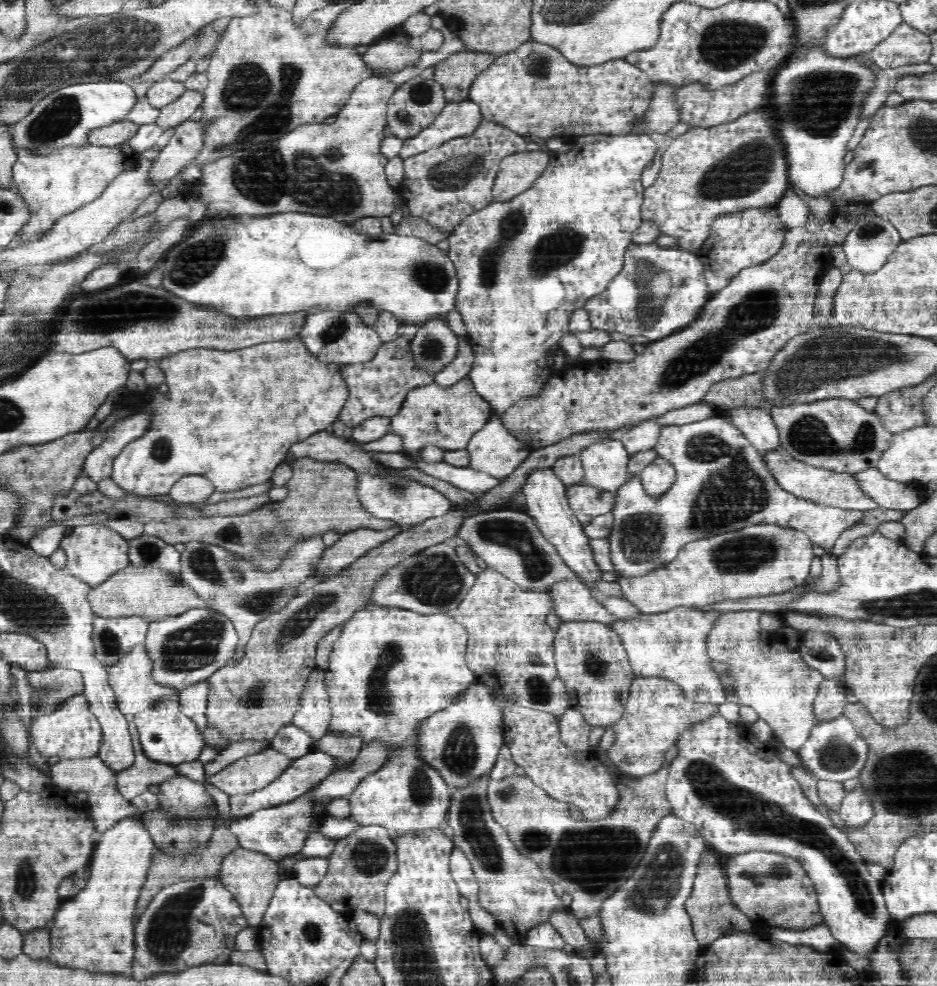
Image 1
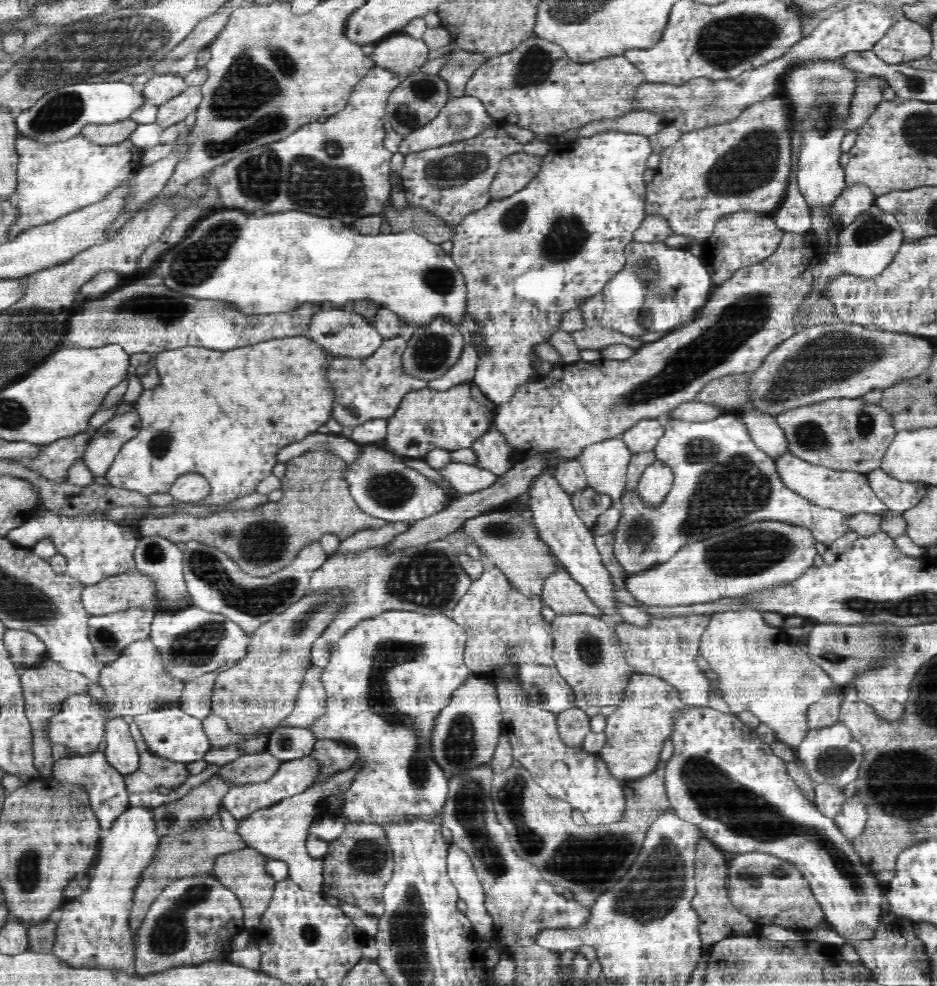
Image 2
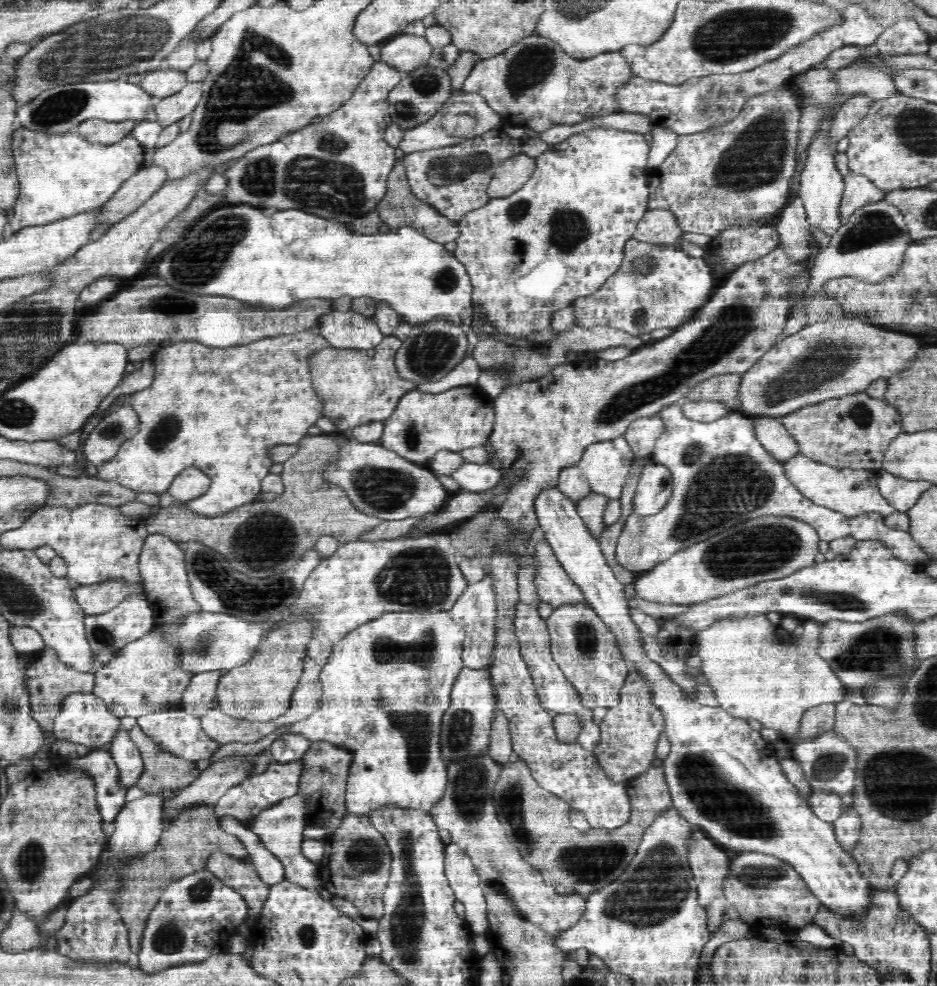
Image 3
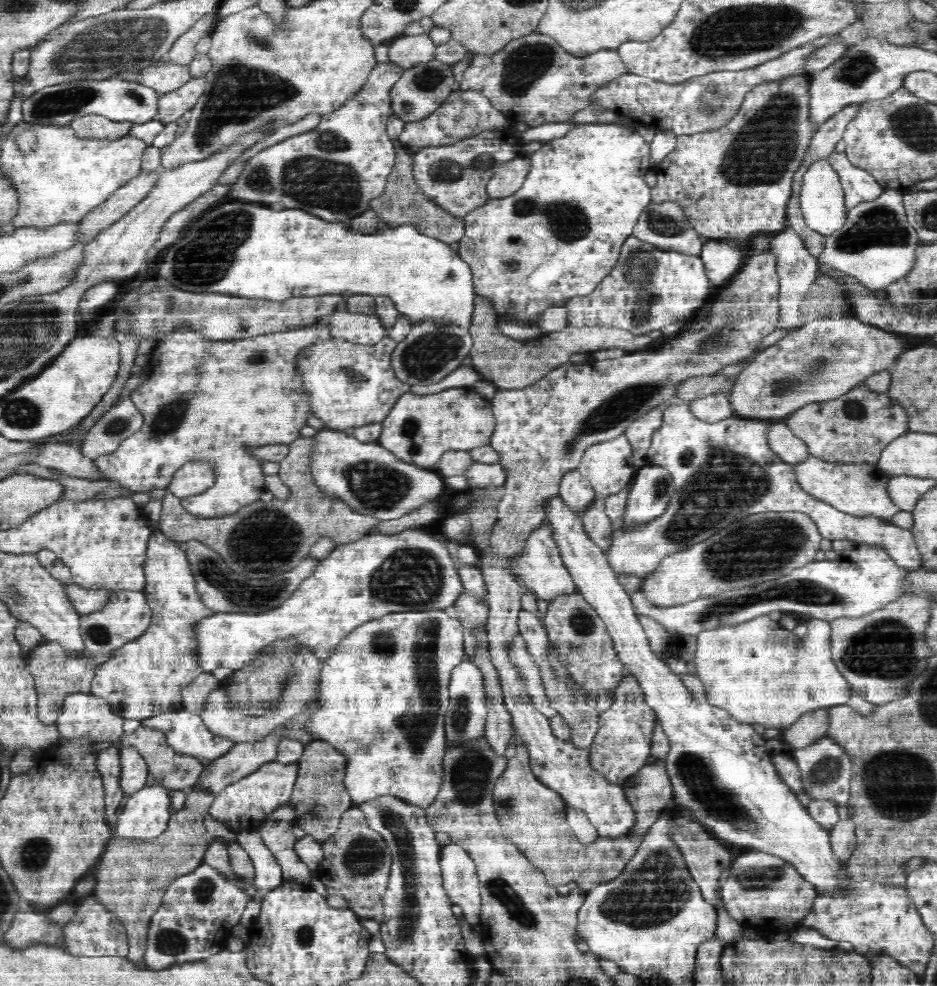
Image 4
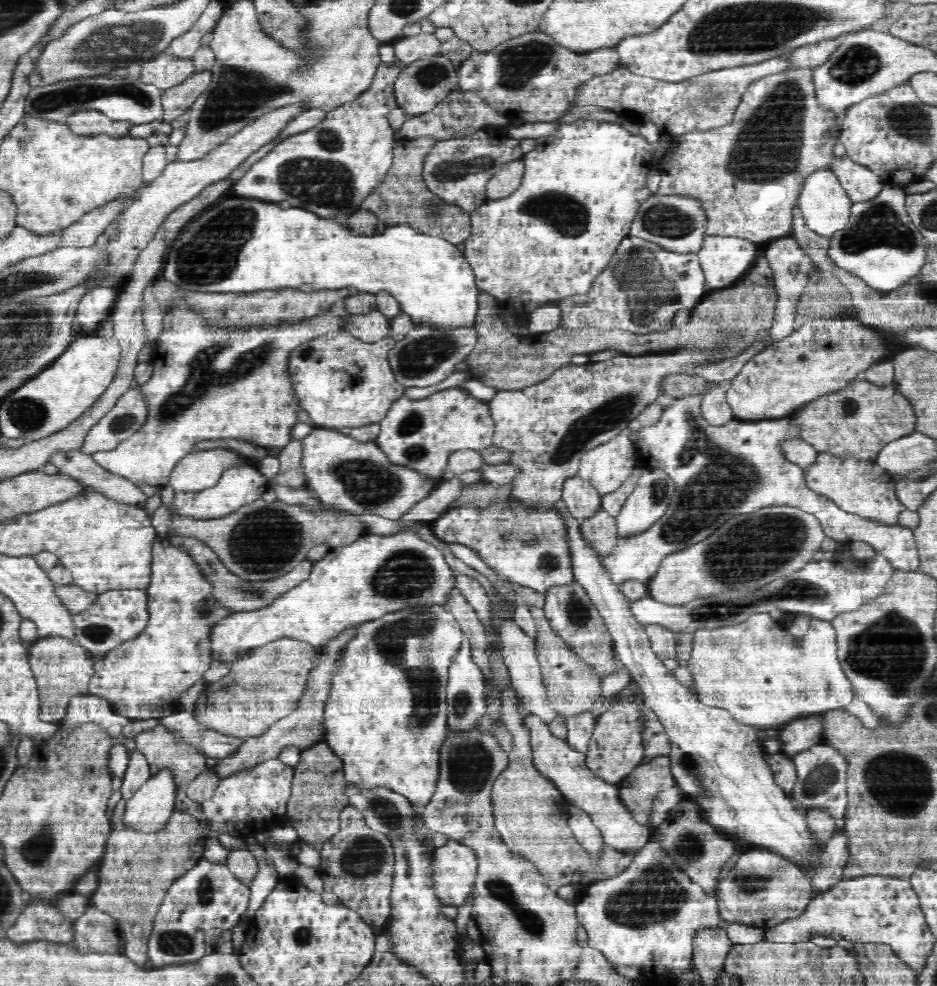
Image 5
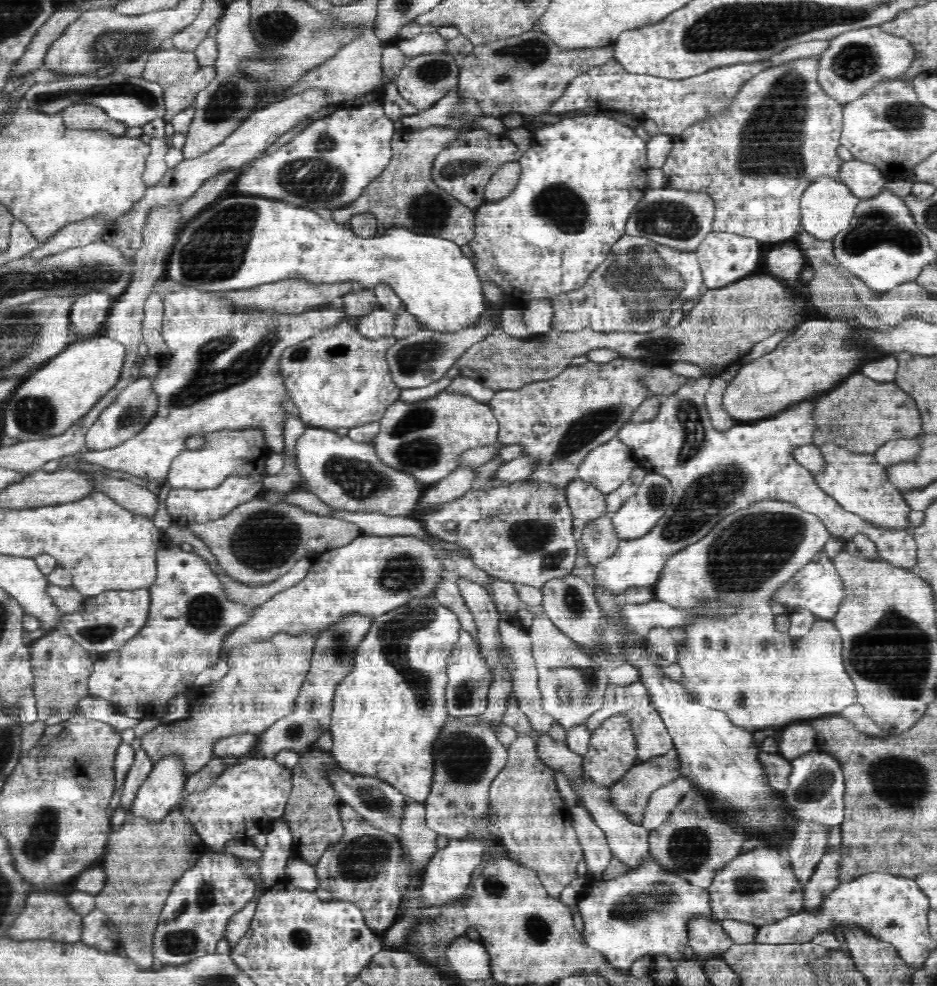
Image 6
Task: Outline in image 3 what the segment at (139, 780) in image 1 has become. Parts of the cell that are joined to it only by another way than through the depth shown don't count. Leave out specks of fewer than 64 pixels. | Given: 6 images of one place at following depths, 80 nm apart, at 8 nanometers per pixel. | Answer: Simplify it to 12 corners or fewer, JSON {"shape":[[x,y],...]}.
{"shape":[[138,725],[128,737],[142,755],[145,792],[179,791],[200,775],[196,760],[168,752]]}

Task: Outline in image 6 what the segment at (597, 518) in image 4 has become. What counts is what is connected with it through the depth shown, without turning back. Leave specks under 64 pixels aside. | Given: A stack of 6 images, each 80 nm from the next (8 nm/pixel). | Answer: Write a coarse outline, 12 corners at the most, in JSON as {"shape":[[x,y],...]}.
{"shape":[[610,515],[588,524],[578,539],[588,564],[619,547]]}

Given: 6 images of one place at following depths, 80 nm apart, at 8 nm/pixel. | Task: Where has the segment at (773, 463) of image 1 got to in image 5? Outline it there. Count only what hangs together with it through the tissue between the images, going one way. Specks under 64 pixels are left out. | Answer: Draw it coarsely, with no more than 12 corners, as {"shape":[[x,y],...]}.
{"shape":[[818,454],[810,488],[862,519],[898,527],[907,509],[870,458]]}

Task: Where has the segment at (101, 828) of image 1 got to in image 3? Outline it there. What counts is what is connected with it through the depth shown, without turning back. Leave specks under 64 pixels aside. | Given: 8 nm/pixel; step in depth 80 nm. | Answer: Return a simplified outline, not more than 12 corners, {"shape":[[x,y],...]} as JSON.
{"shape":[[97,748],[81,760],[96,776],[104,821],[114,822],[127,803],[119,768],[109,750]]}

